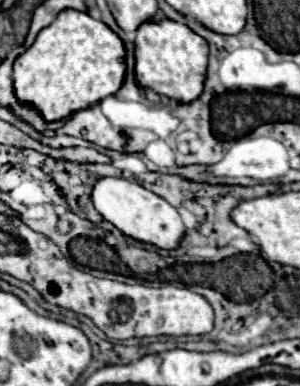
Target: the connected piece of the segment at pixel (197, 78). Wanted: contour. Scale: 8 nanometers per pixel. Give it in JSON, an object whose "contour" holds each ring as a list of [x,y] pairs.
{"contour":[[[162,19],[162,23],[142,23],[136,31],[136,85],[144,91],[154,91],[162,97],[174,99],[182,105],[192,103],[200,97],[206,81],[208,65],[208,43],[190,31],[186,25]]]}

